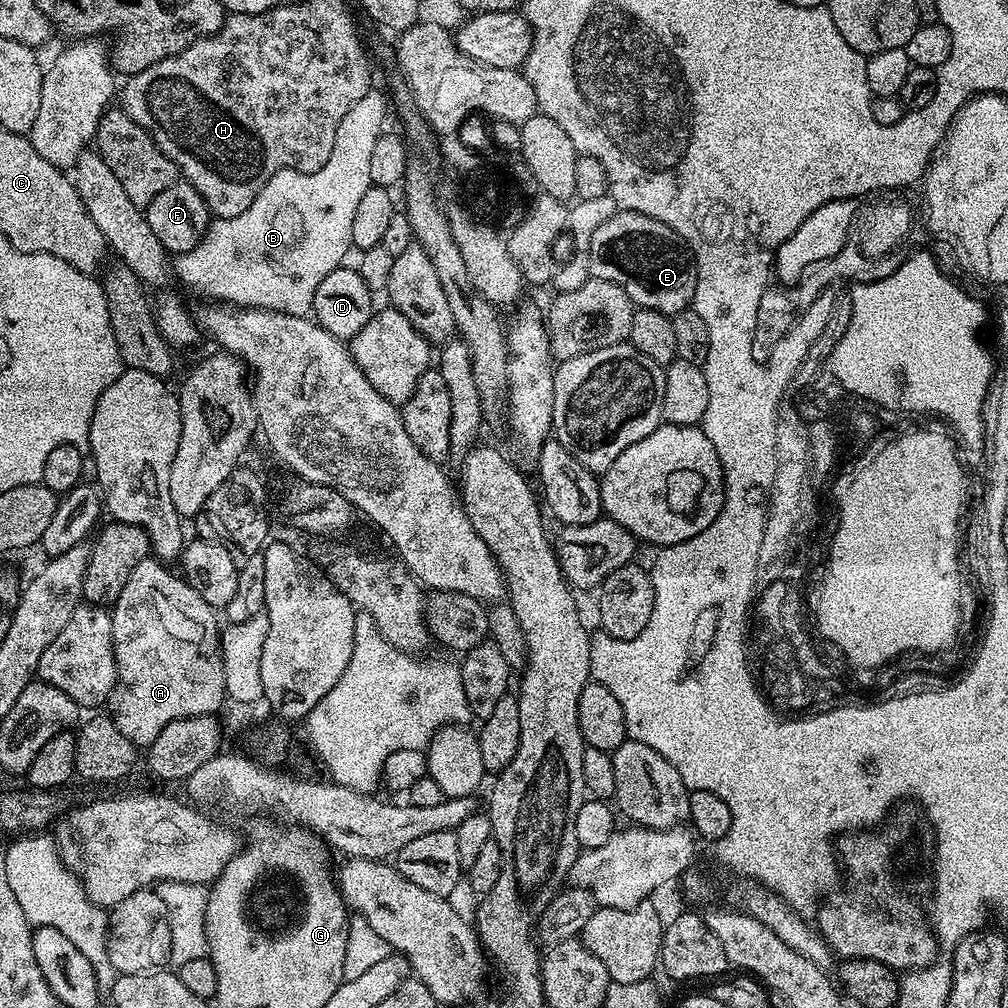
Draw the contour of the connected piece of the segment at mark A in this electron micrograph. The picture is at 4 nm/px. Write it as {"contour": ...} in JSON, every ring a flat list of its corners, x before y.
{"contour":[[149,558,138,562,138,566,134,566,134,570,130,574,130,578,126,578,126,586,122,586,122,594,118,594,115,604,111,605,112,614,112,645,114,646,114,658,116,659,116,685,112,691,112,699,110,701,110,718,118,726,118,730,122,730,122,734,126,734,126,738,130,738,130,742,137,746,147,746,154,742,154,738,158,738,158,734,162,734,162,730,166,730,166,726,170,726,170,722,178,722,178,718,190,718,191,716,210,716,219,713,219,708,226,704,224,694,224,668,220,665,218,652,218,627,216,628,217,613,206,602,206,598,202,598,202,594,198,594,198,590,194,590,189,586,188,581,183,575,171,572,171,567,165,566,161,561,155,558]]}

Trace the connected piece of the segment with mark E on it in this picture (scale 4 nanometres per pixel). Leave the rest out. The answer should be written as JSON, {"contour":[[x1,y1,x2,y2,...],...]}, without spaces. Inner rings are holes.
{"contour":[[617,210,590,238,588,274,622,286,636,308,658,310,673,317,689,307,694,298,696,257,670,226,641,212]]}

